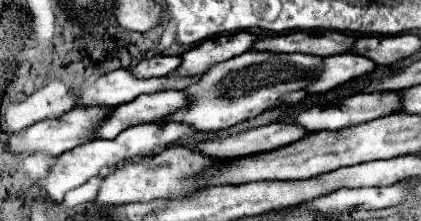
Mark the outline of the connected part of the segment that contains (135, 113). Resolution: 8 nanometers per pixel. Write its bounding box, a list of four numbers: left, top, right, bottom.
[98,91,188,139]

